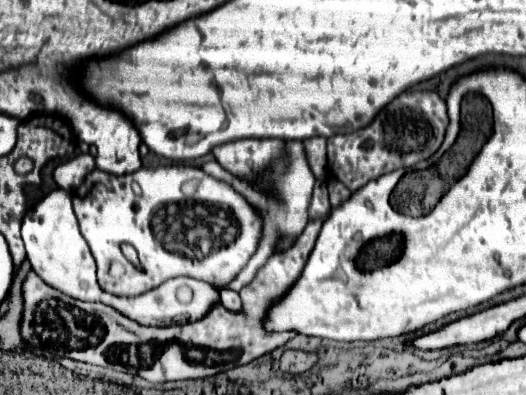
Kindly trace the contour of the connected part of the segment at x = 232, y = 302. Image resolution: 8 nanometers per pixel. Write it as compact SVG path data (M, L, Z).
M224 288L224 290L220 290L220 296L222 296L222 306L224 308L228 308L228 310L240 310L240 296L238 296L238 292L234 292L234 290L230 290L230 288Z

